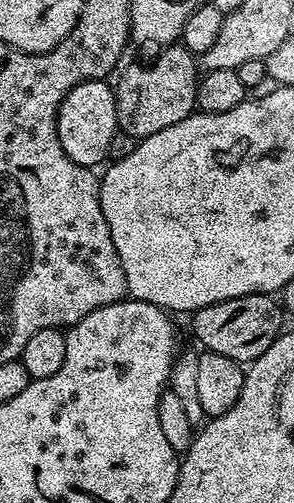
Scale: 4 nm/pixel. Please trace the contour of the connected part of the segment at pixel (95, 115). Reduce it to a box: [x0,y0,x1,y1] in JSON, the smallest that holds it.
[57,79,118,168]

